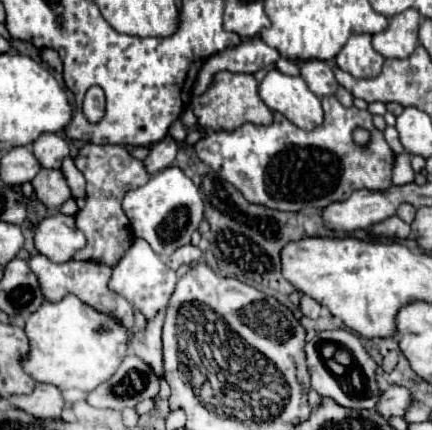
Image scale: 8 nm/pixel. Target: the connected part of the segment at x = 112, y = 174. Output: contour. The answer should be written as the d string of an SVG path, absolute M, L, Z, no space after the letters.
M85 144L79 150L79 156L75 158L75 166L81 170L81 174L87 180L87 200L85 206L77 212L77 228L85 234L87 244L83 250L75 254L75 260L91 260L101 262L105 266L115 266L125 250L131 244L131 228L129 220L121 208L123 196L137 186L143 186L151 176L147 174L141 160L135 160L123 146L115 144Z

